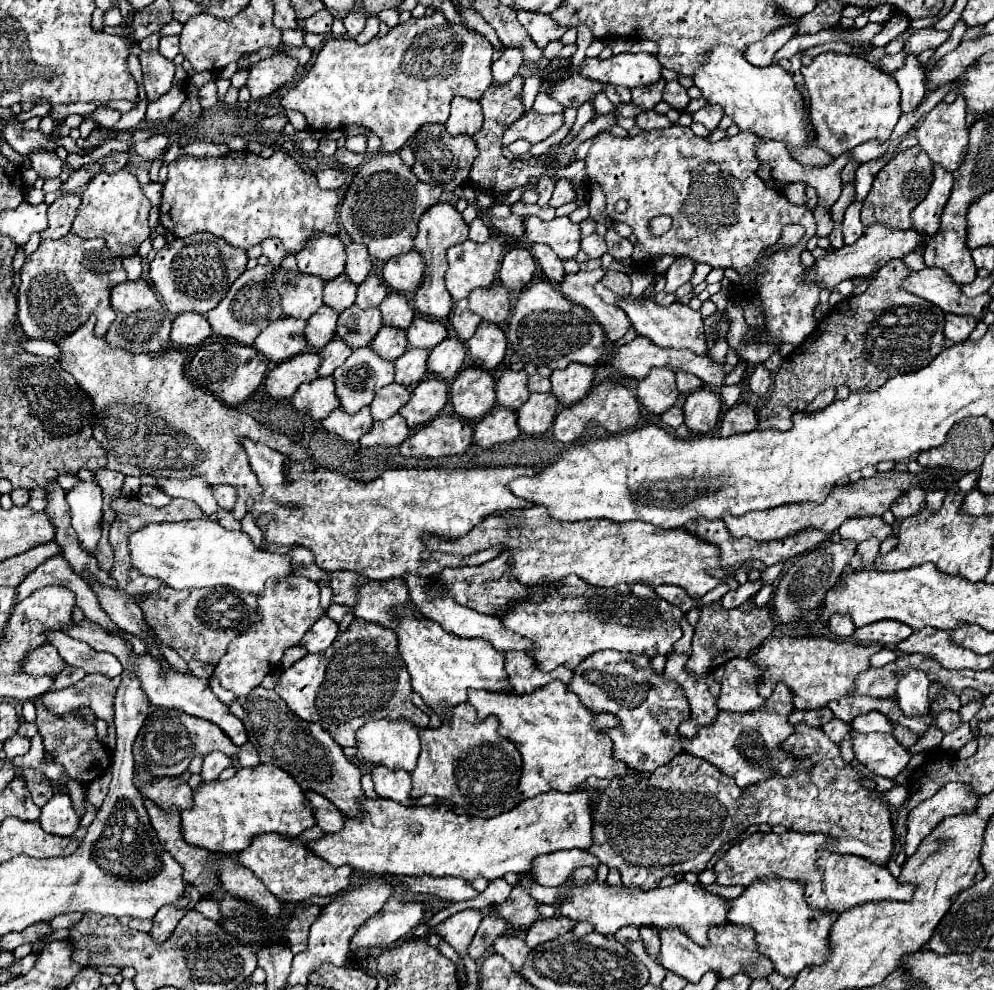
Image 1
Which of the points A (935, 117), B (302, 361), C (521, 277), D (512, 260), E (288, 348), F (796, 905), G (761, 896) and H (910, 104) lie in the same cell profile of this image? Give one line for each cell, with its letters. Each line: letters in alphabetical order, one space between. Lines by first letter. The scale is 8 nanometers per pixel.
A
B
C D
E
F G
H

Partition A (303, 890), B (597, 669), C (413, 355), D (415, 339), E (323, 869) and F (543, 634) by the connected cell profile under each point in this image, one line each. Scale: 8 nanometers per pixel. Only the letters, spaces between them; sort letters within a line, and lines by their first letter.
A E
B
C
D
F

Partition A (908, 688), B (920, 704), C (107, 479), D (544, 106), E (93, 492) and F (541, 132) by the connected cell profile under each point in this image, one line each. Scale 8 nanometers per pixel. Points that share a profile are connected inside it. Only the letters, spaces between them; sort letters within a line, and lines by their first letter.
A B
C
D
E
F

